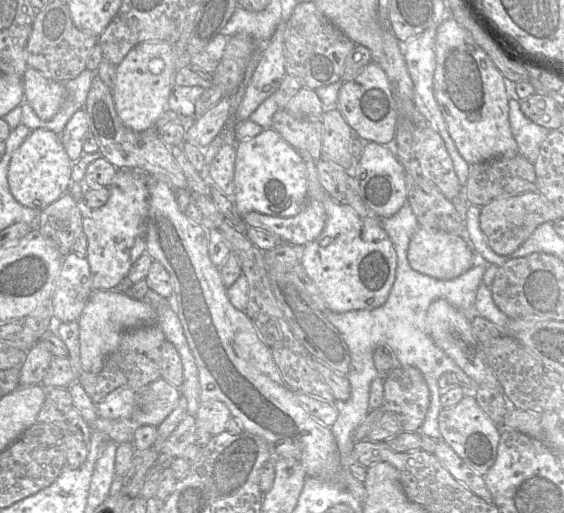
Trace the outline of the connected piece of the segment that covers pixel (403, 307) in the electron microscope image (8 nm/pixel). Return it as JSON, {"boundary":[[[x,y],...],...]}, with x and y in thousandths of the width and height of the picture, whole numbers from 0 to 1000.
{"boundary":[[[722,392],[697,421],[674,425],[674,431],[704,497],[700,548],[686,585],[660,604],[622,604],[608,610],[573,608],[610,659],[622,694],[615,729],[622,770],[615,782],[599,784],[601,807],[596,821],[585,830],[598,867],[603,904],[610,916],[619,916],[621,908],[629,903],[622,893],[628,867],[624,846],[654,803],[656,750],[663,737],[672,731],[661,706],[661,682],[668,673],[690,674],[707,712],[734,713],[748,727],[761,758],[762,788],[743,842],[746,848],[757,848],[768,856],[782,856],[777,830],[777,809],[784,797],[777,750],[780,733],[800,725],[816,741],[816,752],[846,756],[848,750],[784,680],[775,676],[757,651],[754,624],[761,595],[773,583],[787,583],[826,616],[849,614],[879,632],[888,643],[901,630],[901,618],[876,591],[871,563],[855,550],[865,517],[858,507],[848,507],[828,530],[800,546],[778,546],[746,534],[729,522],[722,503],[729,462],[745,442],[725,394]]]}

